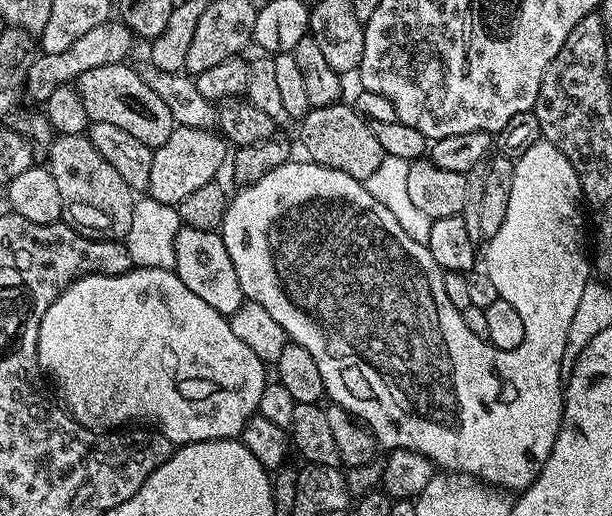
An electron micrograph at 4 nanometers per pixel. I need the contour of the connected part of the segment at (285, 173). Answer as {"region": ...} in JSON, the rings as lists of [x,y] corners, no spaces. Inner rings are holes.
{"region":[[[544,141],[532,145],[531,149],[517,157],[511,177],[511,193],[507,197],[507,215],[503,217],[503,225],[499,225],[499,233],[488,239],[483,247],[483,270],[491,277],[499,298],[515,305],[515,309],[519,309],[519,317],[523,317],[525,340],[523,345],[519,345],[519,349],[510,351],[500,351],[498,347],[492,347],[486,340],[475,337],[471,329],[467,329],[463,312],[455,309],[455,305],[451,305],[447,298],[447,289],[443,289],[441,266],[435,261],[435,257],[431,257],[428,247],[419,241],[411,241],[411,237],[403,233],[399,221],[395,221],[395,216],[388,209],[383,209],[383,205],[379,205],[379,201],[371,197],[371,193],[367,193],[362,180],[347,177],[347,173],[339,173],[339,169],[327,169],[312,161],[304,162],[290,161],[279,165],[254,183],[242,186],[241,192],[228,200],[219,234],[223,245],[227,245],[227,254],[235,265],[235,277],[239,277],[239,289],[243,289],[246,300],[263,305],[272,319],[285,330],[286,336],[307,349],[307,353],[311,353],[319,369],[319,377],[323,377],[325,395],[333,398],[330,400],[336,406],[347,409],[364,423],[382,448],[411,449],[432,459],[442,472],[471,475],[482,483],[496,485],[510,493],[524,491],[535,482],[547,457],[551,457],[555,437],[561,428],[562,419],[565,418],[565,392],[561,369],[537,369],[535,361],[527,359],[521,351],[564,351],[571,319],[579,306],[584,287],[591,282],[591,259],[587,254],[587,243],[585,247],[581,240],[583,196],[579,177],[571,161],[567,161],[567,157],[563,157],[563,153],[555,149],[555,145]]]}

